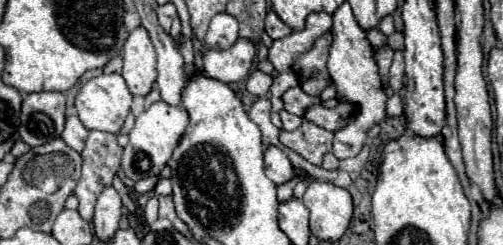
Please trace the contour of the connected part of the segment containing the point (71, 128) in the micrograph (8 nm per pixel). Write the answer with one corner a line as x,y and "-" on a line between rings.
69,116
69,118
67,118
67,124
65,124
65,130
63,130
63,134
61,134
61,138
63,138
63,142
65,142
67,146
71,146
73,150
81,152
83,146
85,146
87,134
89,134
89,130
81,124
81,120
79,120
77,116

